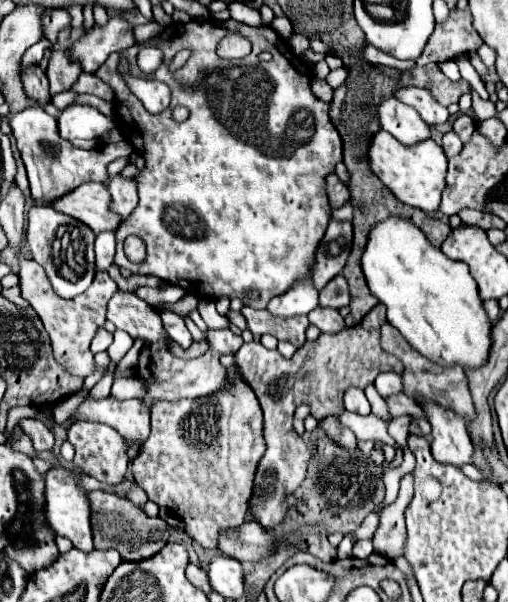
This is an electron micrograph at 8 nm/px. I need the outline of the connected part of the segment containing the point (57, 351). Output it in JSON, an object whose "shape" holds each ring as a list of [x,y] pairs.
{"shape":[[[20,260],[18,276],[20,276],[22,298],[40,316],[40,320],[42,320],[48,336],[50,336],[56,360],[60,364],[64,364],[70,374],[76,374],[76,376],[82,376],[82,378],[92,374],[94,354],[90,352],[90,340],[94,338],[96,330],[100,326],[104,326],[104,322],[106,322],[106,304],[114,296],[114,292],[118,290],[118,284],[110,278],[108,272],[96,272],[94,282],[90,284],[90,288],[82,296],[76,296],[72,300],[64,300],[54,292],[46,272],[34,260]]]}

